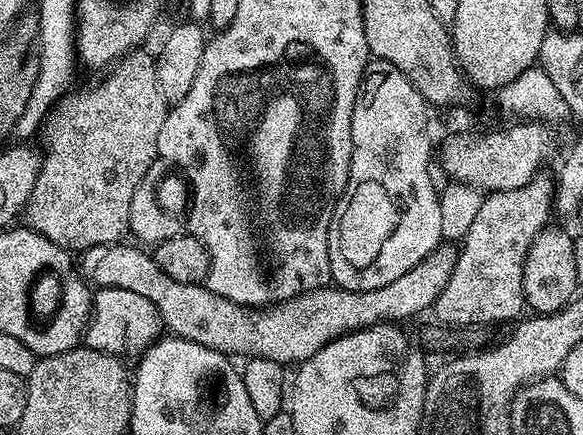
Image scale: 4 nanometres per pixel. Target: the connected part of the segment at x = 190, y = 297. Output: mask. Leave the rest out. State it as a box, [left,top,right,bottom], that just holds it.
[82,242,457,365]

